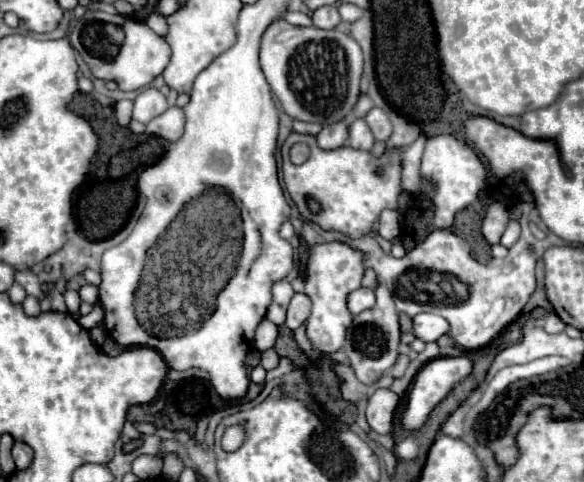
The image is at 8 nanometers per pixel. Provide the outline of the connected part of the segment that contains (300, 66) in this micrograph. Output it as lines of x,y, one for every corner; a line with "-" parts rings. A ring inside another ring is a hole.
277,18
261,38
261,68
271,92
295,120
321,126
335,124
355,108
361,94
363,52
351,36
337,30
299,28
287,24
285,18

